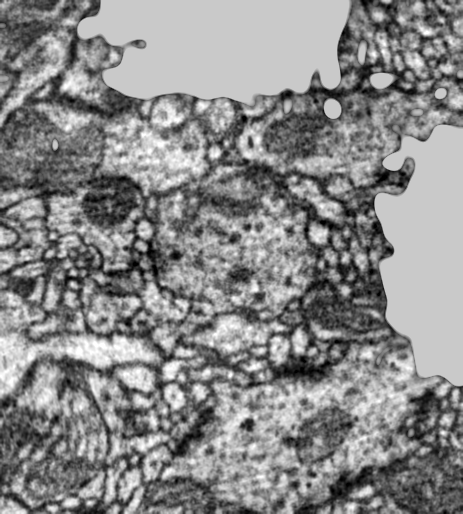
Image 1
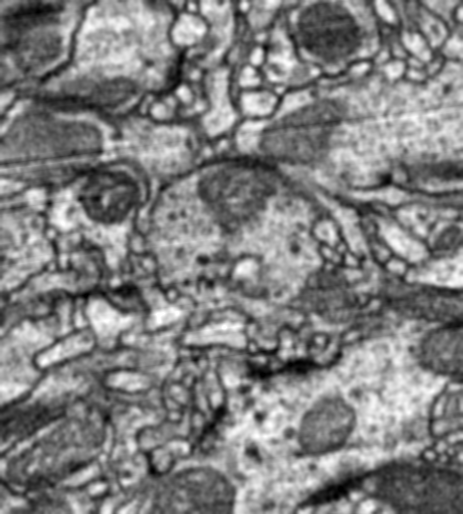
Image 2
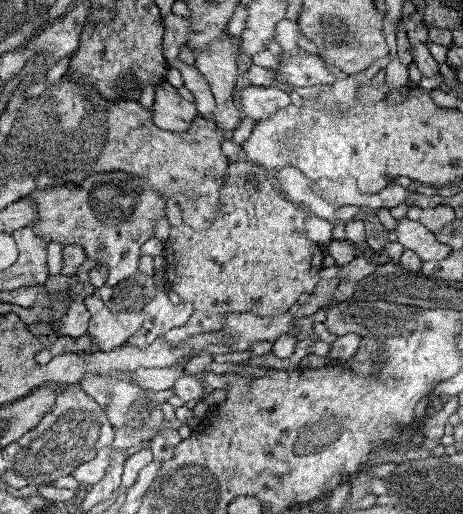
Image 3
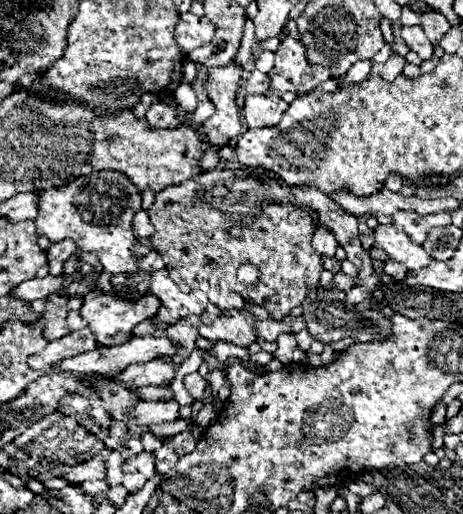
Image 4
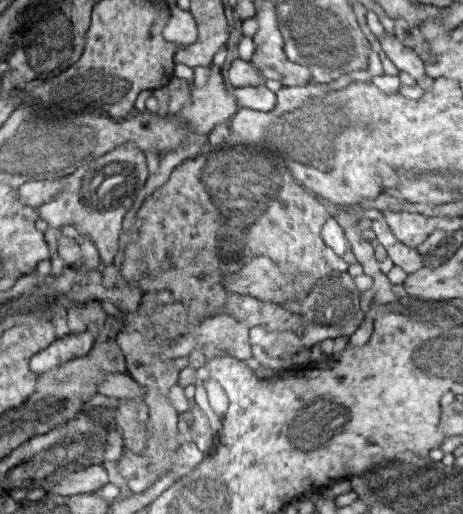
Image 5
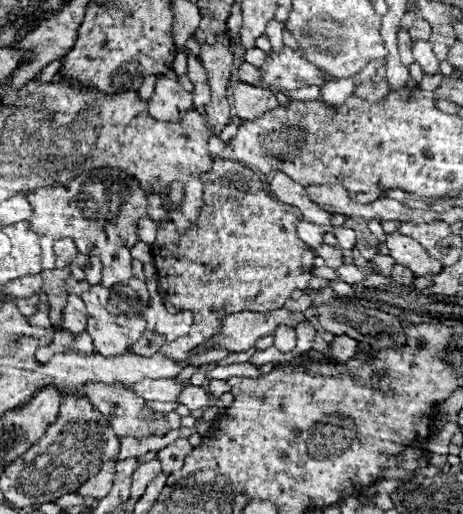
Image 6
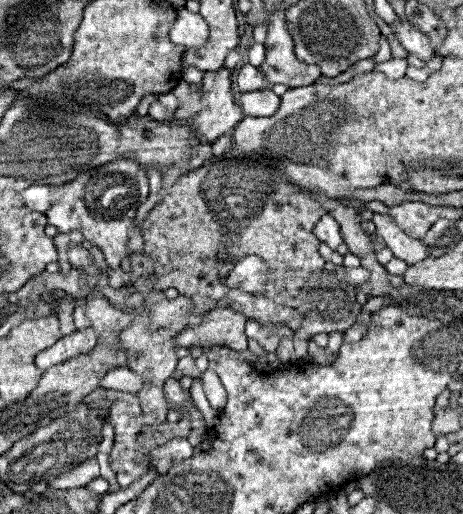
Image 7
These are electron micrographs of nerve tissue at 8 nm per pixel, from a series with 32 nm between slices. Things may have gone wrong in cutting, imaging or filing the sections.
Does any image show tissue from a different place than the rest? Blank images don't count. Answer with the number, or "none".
none

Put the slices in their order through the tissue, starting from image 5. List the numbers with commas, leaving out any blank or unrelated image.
5, 7, 2, 4, 1, 6, 3

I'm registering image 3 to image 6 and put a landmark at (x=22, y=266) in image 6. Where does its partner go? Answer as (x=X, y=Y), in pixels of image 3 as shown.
(x=28, y=275)

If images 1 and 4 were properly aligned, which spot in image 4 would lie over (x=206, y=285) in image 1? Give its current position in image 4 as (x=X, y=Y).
(x=219, y=282)

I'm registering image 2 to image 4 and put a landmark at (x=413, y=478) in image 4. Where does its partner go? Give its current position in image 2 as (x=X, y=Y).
(x=411, y=476)

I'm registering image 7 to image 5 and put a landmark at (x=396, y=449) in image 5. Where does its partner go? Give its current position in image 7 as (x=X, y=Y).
(x=394, y=447)

